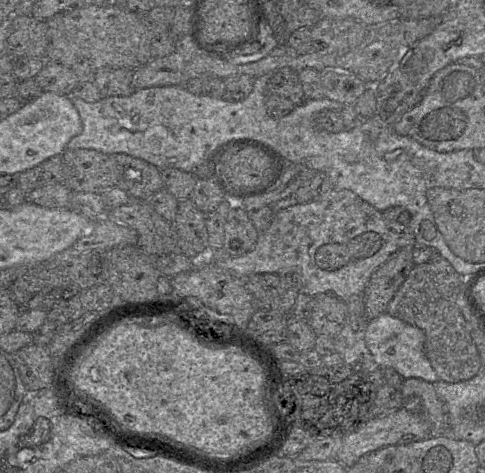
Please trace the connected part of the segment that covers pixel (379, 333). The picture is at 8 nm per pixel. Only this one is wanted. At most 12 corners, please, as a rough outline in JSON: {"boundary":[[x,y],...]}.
{"boundary":[[384,312],[365,342],[378,367],[404,379],[439,380],[425,333]]}

